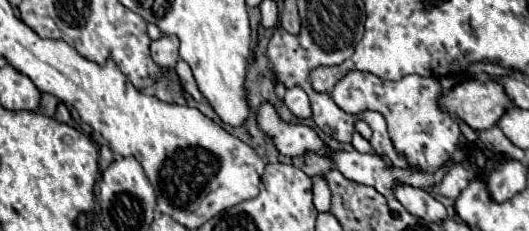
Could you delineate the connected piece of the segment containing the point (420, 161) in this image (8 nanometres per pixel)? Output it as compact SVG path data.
M350 71L336 83L332 99L346 113L362 113L366 109L382 113L396 151L404 155L410 165L434 173L452 157L460 135L458 123L438 107L440 93L442 87L434 77L406 75L400 81L382 81L370 73Z

